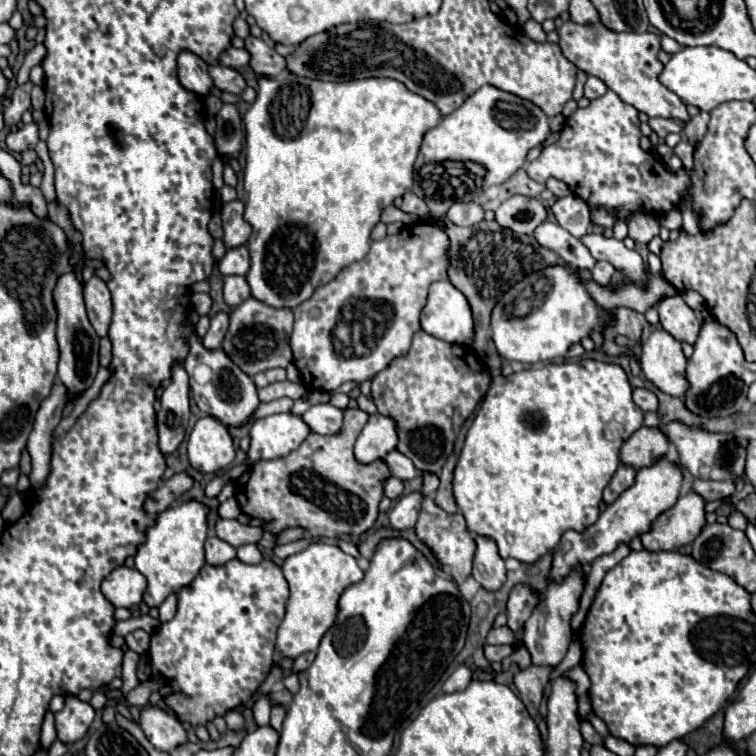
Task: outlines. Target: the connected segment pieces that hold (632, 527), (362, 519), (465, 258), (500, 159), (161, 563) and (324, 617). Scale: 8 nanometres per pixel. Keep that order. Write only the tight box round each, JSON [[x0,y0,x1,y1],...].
[[548,457,682,581],[234,409,390,537],[444,221,562,359],[412,85,548,221],[134,499,210,607],[276,541,364,659]]

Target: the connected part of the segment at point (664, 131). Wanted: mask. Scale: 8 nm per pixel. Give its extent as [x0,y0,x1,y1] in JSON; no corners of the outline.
[648,118,683,137]

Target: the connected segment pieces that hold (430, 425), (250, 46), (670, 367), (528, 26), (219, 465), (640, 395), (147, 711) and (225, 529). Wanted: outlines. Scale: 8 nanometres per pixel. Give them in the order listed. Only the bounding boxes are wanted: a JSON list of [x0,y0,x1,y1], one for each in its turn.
[[372,331,490,473],[244,35,286,77],[640,329,688,397],[522,19,546,43],[188,417,236,473],[632,389,658,411],[138,705,186,751],[214,519,264,547]]

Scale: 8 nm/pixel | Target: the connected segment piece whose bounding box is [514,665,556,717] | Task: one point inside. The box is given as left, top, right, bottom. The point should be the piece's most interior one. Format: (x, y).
(530, 682)

